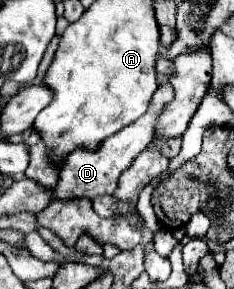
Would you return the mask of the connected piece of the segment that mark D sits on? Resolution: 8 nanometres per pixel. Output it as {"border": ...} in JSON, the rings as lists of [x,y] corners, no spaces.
{"border":[[[162,83],[152,97],[148,113],[142,119],[134,121],[126,129],[122,129],[116,135],[112,135],[110,139],[106,139],[98,151],[78,149],[78,151],[70,153],[66,159],[66,165],[60,171],[58,183],[54,187],[54,199],[76,199],[76,197],[92,199],[96,195],[112,195],[122,171],[126,171],[132,165],[132,161],[152,143],[154,123],[162,111],[162,107],[166,107],[166,103],[170,103],[170,99],[174,99],[174,89],[168,83]]]}

